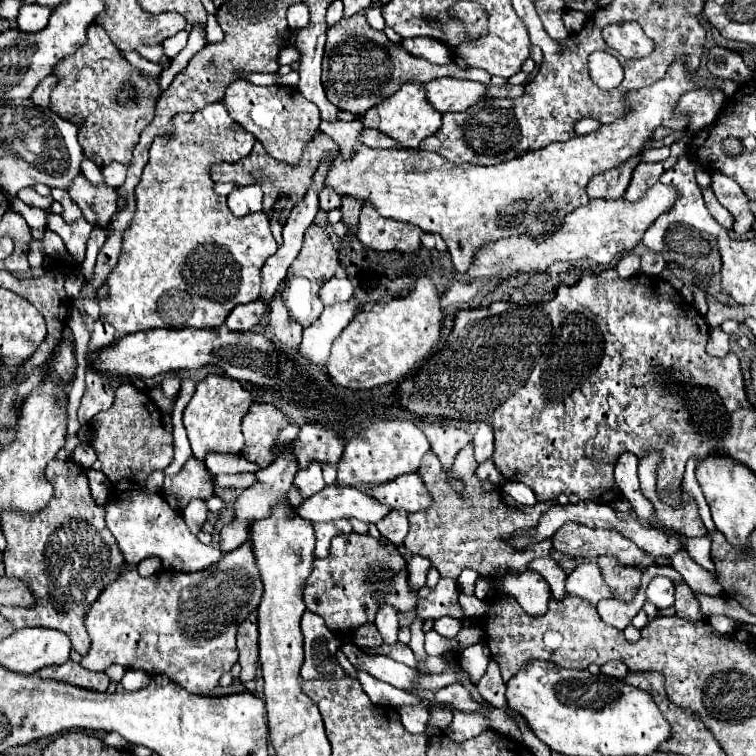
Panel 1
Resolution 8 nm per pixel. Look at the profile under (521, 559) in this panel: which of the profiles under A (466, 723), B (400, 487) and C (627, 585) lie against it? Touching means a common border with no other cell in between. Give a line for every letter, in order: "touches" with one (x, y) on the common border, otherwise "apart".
A: apart
B: touches (428, 492)
C: apart

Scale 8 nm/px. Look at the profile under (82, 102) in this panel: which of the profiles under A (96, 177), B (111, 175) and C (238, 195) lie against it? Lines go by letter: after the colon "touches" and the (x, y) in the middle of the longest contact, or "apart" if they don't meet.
A: touches (94, 162)
B: touches (116, 162)
C: apart

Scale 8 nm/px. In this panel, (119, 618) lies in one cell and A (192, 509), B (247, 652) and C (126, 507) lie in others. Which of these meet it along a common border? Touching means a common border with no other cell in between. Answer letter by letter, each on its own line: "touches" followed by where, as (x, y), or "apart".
A: apart
B: touches (237, 630)
C: touches (196, 571)

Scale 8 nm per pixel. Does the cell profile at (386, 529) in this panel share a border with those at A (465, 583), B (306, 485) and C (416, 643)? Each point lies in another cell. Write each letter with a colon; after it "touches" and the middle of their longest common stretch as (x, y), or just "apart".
A: apart
B: apart
C: apart

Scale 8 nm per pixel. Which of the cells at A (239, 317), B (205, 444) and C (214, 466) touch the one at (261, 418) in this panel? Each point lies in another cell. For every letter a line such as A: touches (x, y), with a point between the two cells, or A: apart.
A: apart
B: touches (241, 425)
C: touches (251, 460)

